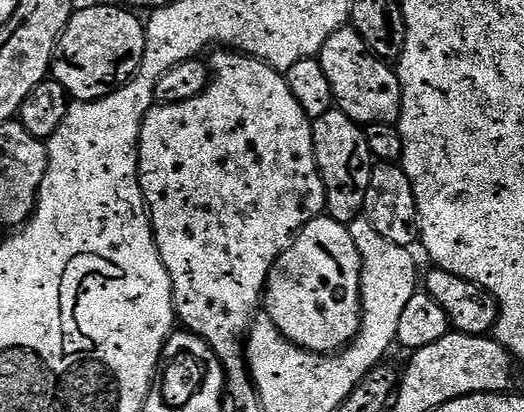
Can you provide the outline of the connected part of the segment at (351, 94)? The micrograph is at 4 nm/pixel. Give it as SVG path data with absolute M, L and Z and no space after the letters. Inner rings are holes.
M348 26L334 32L317 59L321 70L325 70L329 78L329 86L333 86L335 103L340 112L361 126L395 124L398 121L403 105L398 71L388 61L375 55L354 28Z

